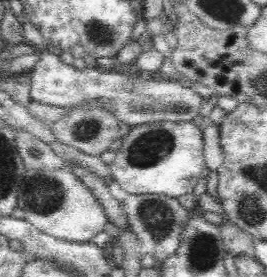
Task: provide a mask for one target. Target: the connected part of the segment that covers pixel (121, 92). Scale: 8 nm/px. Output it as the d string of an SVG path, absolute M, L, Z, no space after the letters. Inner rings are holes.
M47 45L39 48L39 60L27 74L30 74L30 100L71 108L81 106L87 102L98 102L124 125L125 129L147 124L147 122L189 122L199 116L199 108L206 99L188 87L181 86L174 77L161 79L157 77L145 80L134 80L130 76L118 74L112 70L102 70L85 66L82 69L74 65L67 65L61 61L59 55L51 53ZM124 122L124 123L123 123Z

